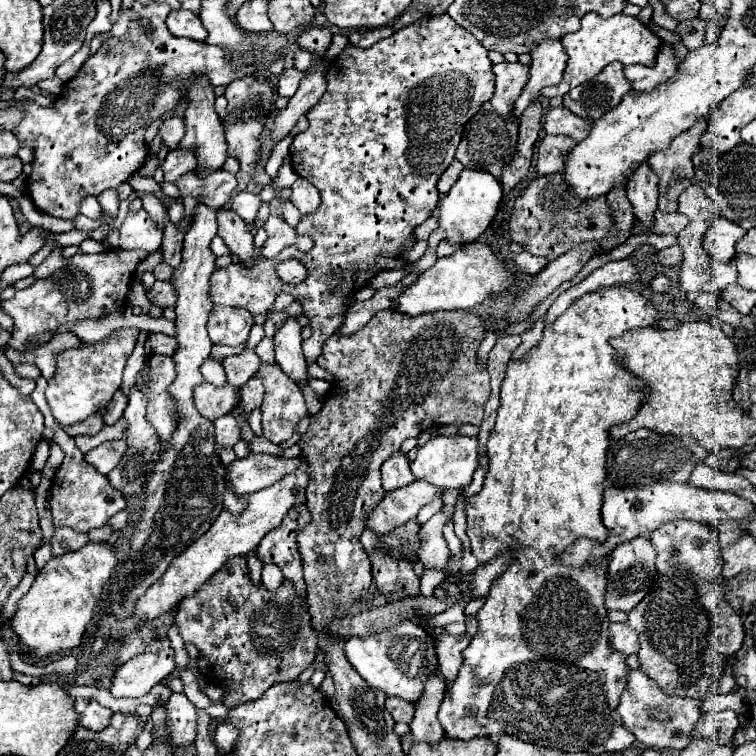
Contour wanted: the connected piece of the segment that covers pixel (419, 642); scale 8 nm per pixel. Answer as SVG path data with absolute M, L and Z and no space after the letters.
M408 620L368 638L348 638L344 646L348 662L356 672L378 690L384 690L386 696L396 696L406 702L418 702L424 694L424 684L428 676L438 670L438 658L434 650L434 640L428 632Z

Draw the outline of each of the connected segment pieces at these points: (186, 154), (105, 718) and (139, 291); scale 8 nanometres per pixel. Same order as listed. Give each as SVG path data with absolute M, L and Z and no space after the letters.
M176 149L169 152L162 164L164 170L164 180L176 184L176 180L184 174L184 172L196 169L197 160L193 152L190 150Z
M76 698L74 710L76 710L76 714L80 716L78 722L80 722L84 728L92 730L92 732L100 732L100 728L108 726L110 714L112 714L110 708L100 706L94 698Z
M134 282L134 284L130 286L130 292L128 292L128 302L130 302L132 306L140 306L144 314L148 314L150 306L152 306L152 304L150 304L150 300L146 298L144 286L142 286L142 284L138 284L138 282Z

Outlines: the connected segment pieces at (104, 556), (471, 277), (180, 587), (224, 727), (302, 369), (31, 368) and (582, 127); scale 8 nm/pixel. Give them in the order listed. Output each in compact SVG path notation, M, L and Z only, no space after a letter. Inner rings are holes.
M88 542L76 552L52 558L38 572L30 592L18 602L12 628L20 642L26 644L34 656L48 656L78 646L94 610L108 592L108 578L114 576L116 564L116 550L108 542Z
M470 242L450 256L438 258L432 268L422 272L410 286L404 286L400 296L392 300L390 310L404 312L408 316L418 316L436 310L468 310L480 304L490 294L506 290L508 286L512 286L512 282L512 274L502 266L502 262L492 254L486 244Z
M304 464L304 468L298 468L296 472L284 476L282 480L274 482L268 488L262 488L254 494L248 494L244 500L248 500L248 508L246 512L242 512L240 516L232 516L228 510L222 510L220 516L216 518L216 522L212 524L212 528L200 536L200 540L196 540L196 544L190 544L180 556L176 556L176 560L172 560L172 564L168 566L168 570L146 590L146 594L142 594L134 606L134 614L140 622L146 620L154 620L170 610L174 610L184 598L194 596L230 558L240 556L240 554L248 554L252 552L260 540L266 536L268 530L276 528L284 514L288 512L290 506L304 502L306 496L306 484L308 484L308 464Z
M220 722L216 728L216 744L224 752L232 752L232 748L236 746L236 740L238 740L238 728L232 726L230 722Z
M288 316L284 324L276 330L274 336L276 364L292 378L292 380L308 380L306 360L302 356L302 326L296 318Z
M18 362L14 364L14 372L20 378L30 378L30 380L38 380L40 378L40 370L34 364L26 364L26 362Z
M558 106L550 108L550 112L546 114L544 130L546 134L566 134L572 136L576 142L580 142L584 136L588 136L588 124L590 124L588 120L582 120L568 108Z

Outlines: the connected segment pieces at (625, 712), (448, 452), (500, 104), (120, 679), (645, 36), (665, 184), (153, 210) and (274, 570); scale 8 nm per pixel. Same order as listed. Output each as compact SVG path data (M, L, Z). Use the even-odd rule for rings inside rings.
M628 670L626 690L620 696L616 712L620 714L624 728L628 728L636 736L636 740L644 742L646 746L650 746L654 750L683 750L690 744L692 728L694 728L700 718L700 704L702 704L700 700L688 700L688 698L668 696L668 694L660 692L658 684L652 678L644 676L640 670ZM652 710L666 712L668 720L660 722L658 718L654 718Z
M434 436L422 448L418 448L416 460L410 464L410 470L416 478L426 480L438 488L464 488L472 482L472 474L478 468L478 452L476 452L476 438L470 436Z
M500 62L492 66L496 76L494 96L480 106L480 110L470 118L464 128L462 140L456 150L456 160L464 164L468 170L484 170L490 172L496 180L502 180L502 170L512 162L518 144L518 120L514 116L514 100L520 96L524 84L528 82L528 66L520 62Z
M152 642L142 654L130 658L112 676L110 694L114 698L142 698L174 670L170 642Z
M586 14L582 18L582 26L578 32L566 34L562 38L562 44L566 48L568 54L568 64L562 76L562 82L556 86L548 86L540 92L540 96L544 98L554 98L554 96L564 96L566 92L570 92L570 88L576 88L582 82L588 82L590 78L594 78L604 66L608 66L610 62L618 60L624 66L628 64L644 64L644 66L652 66L656 62L656 56L660 52L660 44L662 40L648 30L638 18L634 16L626 16L626 14L616 14L612 18L600 18L598 14Z
M700 118L690 130L678 134L666 150L650 155L648 162L652 164L652 170L659 177L658 190L660 193L658 209L664 213L676 212L678 208L678 196L688 188L692 182L692 154L698 146L698 142L688 142L688 138L700 138L706 130L708 122Z
M152 194L142 196L142 204L144 204L144 210L150 214L150 218L156 222L156 226L158 226L160 230L164 230L164 220L166 220L166 216L168 216L164 204L162 204L156 196L152 196Z
M266 564L264 570L262 570L262 584L264 584L268 590L278 590L282 582L284 582L282 570L280 570L276 564Z

